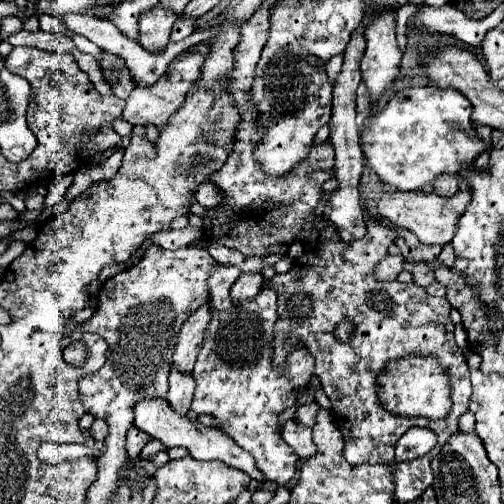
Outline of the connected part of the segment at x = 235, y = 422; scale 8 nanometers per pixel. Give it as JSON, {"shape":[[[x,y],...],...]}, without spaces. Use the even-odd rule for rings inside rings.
{"shape":[[[220,264],[210,280],[210,306],[212,306],[212,322],[206,330],[206,338],[204,338],[204,346],[198,354],[196,366],[194,366],[194,378],[196,378],[196,394],[192,400],[192,410],[196,414],[212,414],[216,416],[222,424],[226,424],[222,430],[244,450],[252,452],[260,472],[268,478],[278,482],[280,486],[284,486],[296,472],[296,462],[298,456],[294,456],[294,450],[282,440],[282,434],[278,430],[278,416],[280,412],[284,412],[286,408],[294,406],[298,394],[296,390],[300,390],[302,386],[306,386],[312,378],[314,372],[314,358],[312,354],[304,352],[298,354],[296,350],[288,356],[288,366],[284,372],[278,372],[278,368],[272,368],[272,338],[274,338],[274,322],[278,320],[276,314],[276,292],[272,288],[262,288],[262,292],[244,304],[234,306],[232,298],[230,298],[230,286],[236,282],[236,278],[240,276],[240,270],[236,266],[226,266]]]}

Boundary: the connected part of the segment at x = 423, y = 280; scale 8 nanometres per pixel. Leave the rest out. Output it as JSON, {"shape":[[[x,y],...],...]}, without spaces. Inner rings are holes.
{"shape":[[[414,264],[412,274],[414,274],[414,282],[416,282],[418,286],[422,286],[422,288],[430,286],[430,284],[436,280],[436,278],[434,278],[434,272],[432,272],[432,268],[430,268],[428,264]]]}

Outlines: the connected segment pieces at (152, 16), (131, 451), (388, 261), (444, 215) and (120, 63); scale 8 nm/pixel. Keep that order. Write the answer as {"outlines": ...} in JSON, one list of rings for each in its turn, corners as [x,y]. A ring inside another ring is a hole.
{"outlines":[[[[154,6],[140,14],[140,44],[150,52],[162,52],[170,42],[170,32],[178,16],[168,8]]],[[[136,426],[130,428],[130,432],[126,434],[126,450],[130,458],[136,458],[140,454],[140,450],[146,446],[146,442],[150,440],[150,436],[146,436],[142,430],[138,430]]],[[[390,254],[390,256],[386,256],[380,264],[378,264],[378,268],[376,268],[376,278],[378,280],[396,280],[398,278],[398,274],[402,272],[402,268],[404,268],[404,256],[402,254]]],[[[386,192],[378,202],[378,214],[390,220],[396,228],[412,230],[424,244],[448,244],[454,236],[458,216],[462,216],[470,200],[470,192],[456,192],[452,198],[442,198],[438,194],[424,192]]],[[[102,50],[100,68],[102,68],[104,80],[110,84],[114,96],[118,96],[118,98],[128,98],[136,84],[134,84],[134,80],[132,80],[132,74],[130,74],[124,58],[118,56],[118,54],[110,54],[110,52],[104,52],[104,50]]]]}

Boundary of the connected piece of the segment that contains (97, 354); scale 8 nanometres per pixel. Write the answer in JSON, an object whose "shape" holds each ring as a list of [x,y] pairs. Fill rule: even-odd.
{"shape":[[[86,334],[86,340],[90,342],[90,370],[84,370],[84,376],[98,372],[98,368],[102,368],[102,364],[106,362],[106,342],[100,336],[94,334]]]}

